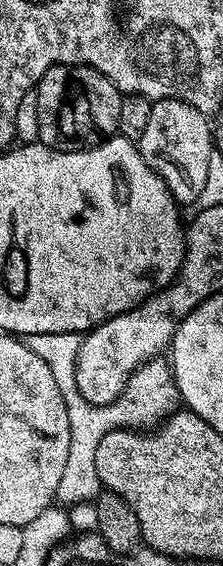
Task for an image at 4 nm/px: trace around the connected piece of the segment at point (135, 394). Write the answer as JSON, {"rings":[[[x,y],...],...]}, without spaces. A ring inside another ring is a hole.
{"rings":[[[70,332],[69,334],[33,334],[25,340],[29,350],[33,350],[37,358],[45,361],[45,366],[49,366],[49,370],[53,370],[57,390],[61,390],[61,398],[65,398],[65,410],[69,412],[69,458],[65,462],[65,471],[61,474],[61,482],[57,485],[55,495],[55,500],[63,503],[63,506],[82,504],[92,499],[93,461],[97,454],[97,446],[101,438],[105,438],[105,434],[120,430],[154,429],[181,404],[175,379],[171,376],[170,363],[163,358],[156,358],[148,364],[142,364],[131,375],[121,394],[111,404],[87,404],[75,385],[75,356],[79,352],[80,339],[80,333]]]}

